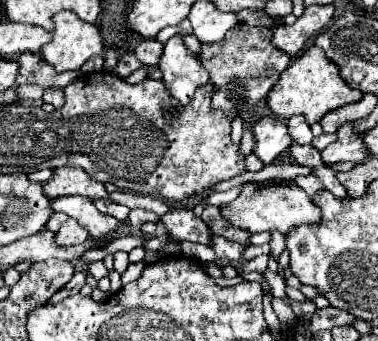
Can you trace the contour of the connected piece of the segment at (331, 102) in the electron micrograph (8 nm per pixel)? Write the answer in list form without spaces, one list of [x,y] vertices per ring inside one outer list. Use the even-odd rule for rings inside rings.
[[[310,47],[306,53],[300,57],[292,59],[290,67],[282,71],[278,83],[270,89],[268,95],[268,109],[280,117],[280,119],[290,119],[292,115],[306,115],[306,121],[312,125],[320,121],[326,113],[336,111],[348,103],[360,101],[362,91],[356,91],[346,85],[346,81],[340,77],[340,69],[336,63],[332,63],[320,47]]]

